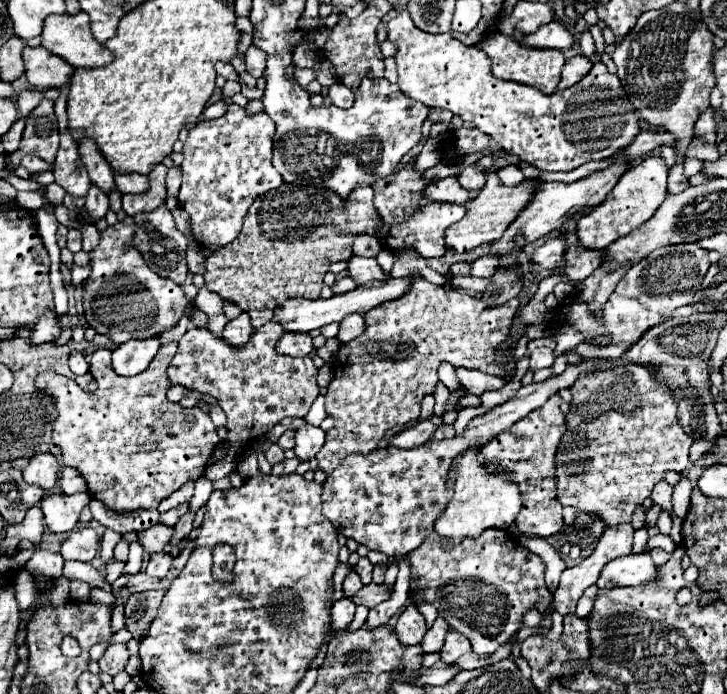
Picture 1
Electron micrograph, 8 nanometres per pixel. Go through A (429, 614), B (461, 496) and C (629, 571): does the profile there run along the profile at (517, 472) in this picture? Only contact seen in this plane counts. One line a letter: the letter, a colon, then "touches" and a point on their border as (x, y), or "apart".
A: apart
B: touches (508, 479)
C: apart

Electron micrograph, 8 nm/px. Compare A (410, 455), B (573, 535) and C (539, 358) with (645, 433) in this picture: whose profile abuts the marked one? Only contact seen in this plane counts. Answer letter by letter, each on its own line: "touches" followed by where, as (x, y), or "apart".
A: touches (591, 369)
B: touches (593, 513)
C: apart

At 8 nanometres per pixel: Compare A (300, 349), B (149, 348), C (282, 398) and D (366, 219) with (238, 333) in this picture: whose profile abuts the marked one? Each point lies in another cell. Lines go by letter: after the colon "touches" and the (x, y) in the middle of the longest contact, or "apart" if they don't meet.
A: apart
B: apart
C: touches (240, 346)
D: touches (250, 319)

